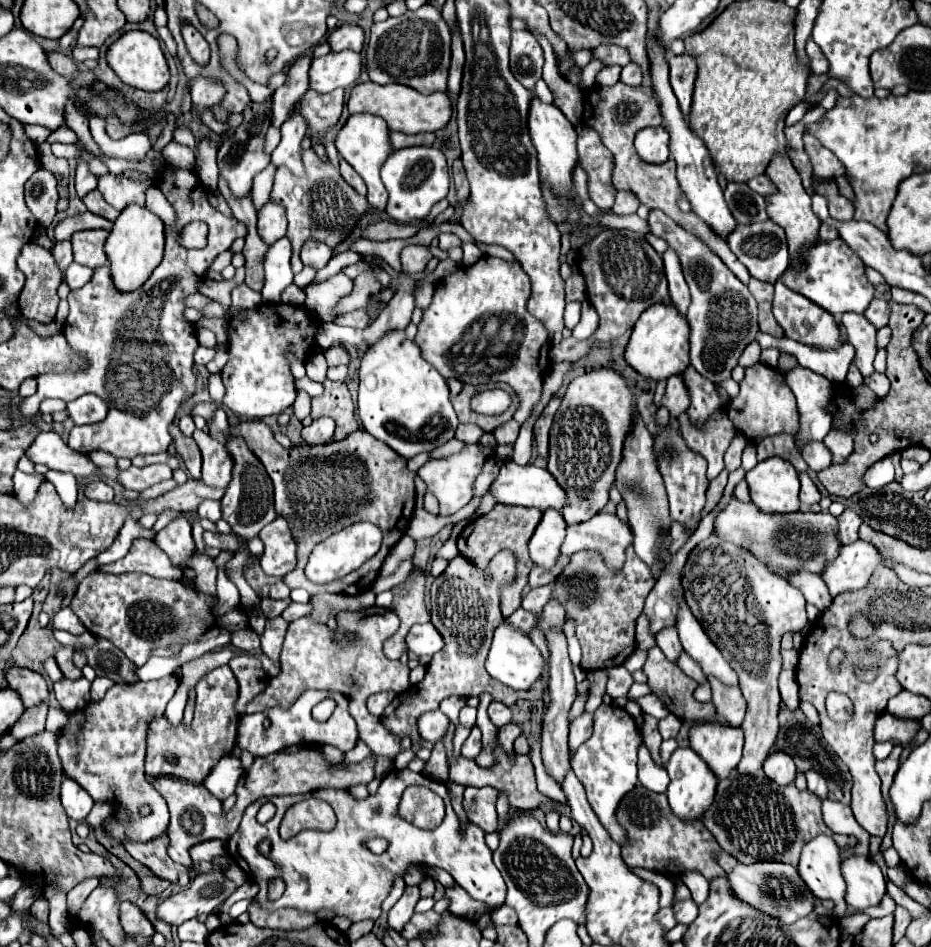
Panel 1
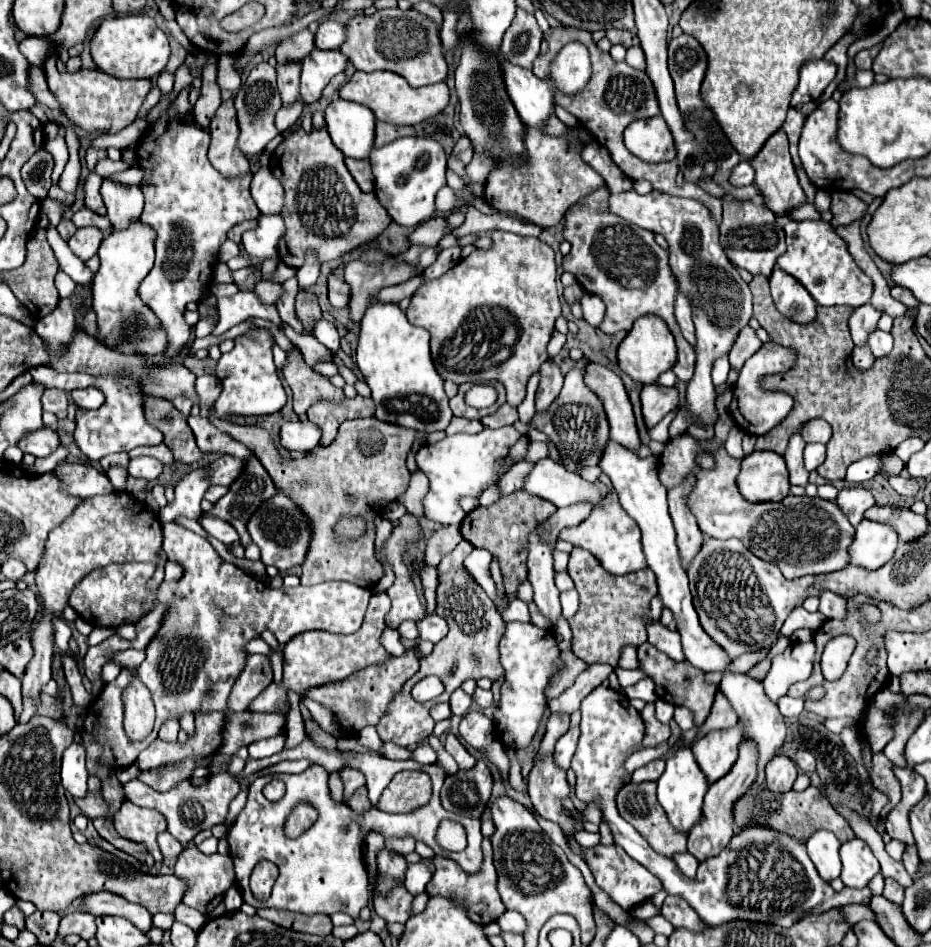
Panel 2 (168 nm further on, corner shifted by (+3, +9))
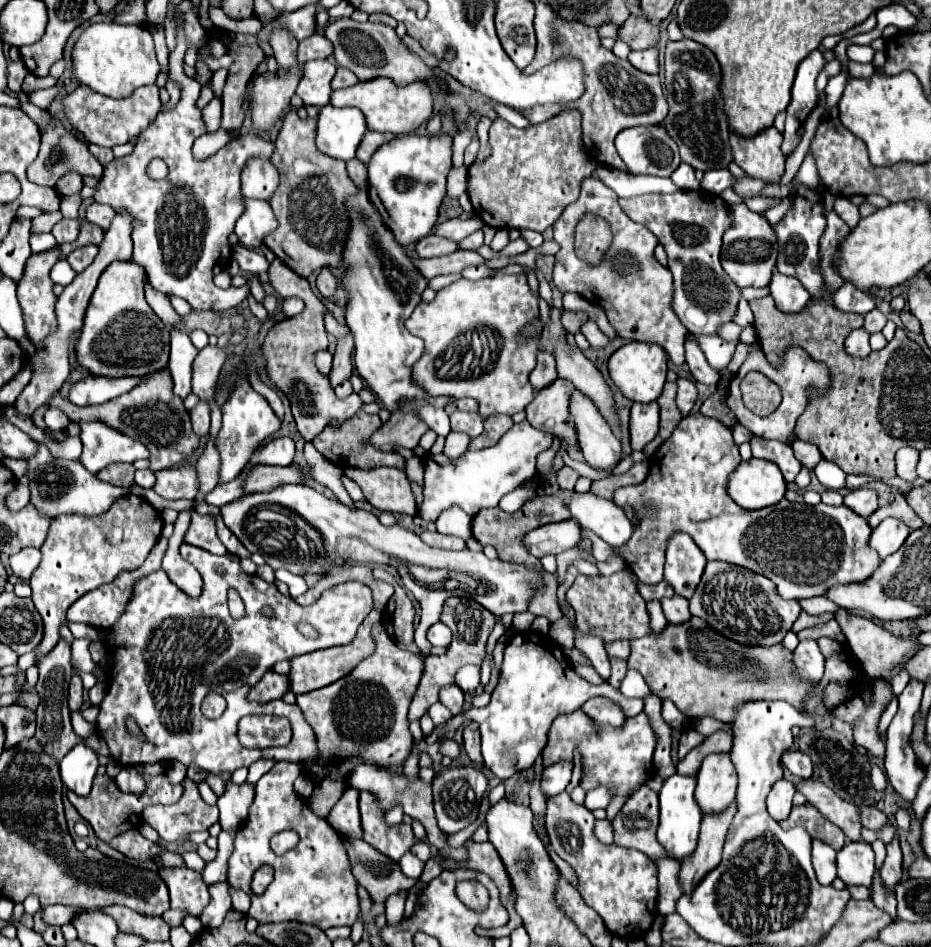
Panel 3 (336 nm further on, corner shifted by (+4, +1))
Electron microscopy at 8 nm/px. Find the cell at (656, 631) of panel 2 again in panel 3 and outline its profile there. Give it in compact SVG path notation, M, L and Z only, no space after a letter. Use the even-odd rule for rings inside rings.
M648 602L648 614L650 614L650 628L652 628L652 634L660 634L668 622L662 614L662 608L660 608L660 602Z

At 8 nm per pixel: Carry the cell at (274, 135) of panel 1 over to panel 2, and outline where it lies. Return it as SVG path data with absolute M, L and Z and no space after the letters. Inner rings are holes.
M297 100L297 102L289 104L289 106L283 106L283 108L277 112L277 118L275 118L277 130L279 130L279 132L289 130L289 128L299 120L299 116L301 116L301 112L303 112L303 106L305 106L305 104L303 104L301 100Z

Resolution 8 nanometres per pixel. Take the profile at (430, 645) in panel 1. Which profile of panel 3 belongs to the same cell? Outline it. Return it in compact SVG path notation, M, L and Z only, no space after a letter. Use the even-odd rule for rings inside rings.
M436 622L428 628L428 640L432 646L448 646L452 642L452 632L442 624L442 622Z

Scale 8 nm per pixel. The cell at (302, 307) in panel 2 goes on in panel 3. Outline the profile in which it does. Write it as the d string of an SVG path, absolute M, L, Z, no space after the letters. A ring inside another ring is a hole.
M278 258L270 264L268 276L272 280L274 290L280 292L280 296L300 296L306 302L306 310L302 314L292 316L284 322L278 322L270 328L270 332L266 334L262 352L266 356L266 370L272 378L272 382L290 398L290 406L292 406L294 420L298 424L298 432L302 434L304 440L314 440L328 422L332 422L332 420L344 422L344 420L352 418L360 410L362 400L358 398L358 394L350 394L348 398L340 400L334 394L330 380L324 378L314 366L314 352L328 348L328 338L326 338L324 320L322 320L326 306L314 296L308 280L294 274Z

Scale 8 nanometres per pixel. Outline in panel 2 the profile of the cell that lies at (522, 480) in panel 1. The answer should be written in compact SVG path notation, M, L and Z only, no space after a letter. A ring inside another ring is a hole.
M545 458L535 464L531 474L525 478L525 490L541 496L555 506L571 506L587 502L593 508L603 502L603 494L593 482L583 480L579 474L569 472L563 464Z

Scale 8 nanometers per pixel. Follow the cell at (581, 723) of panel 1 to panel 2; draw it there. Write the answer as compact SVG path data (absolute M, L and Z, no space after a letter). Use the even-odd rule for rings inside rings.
M569 728L569 732L565 736L561 736L561 740L557 742L555 752L553 752L553 760L559 768L563 768L563 770L571 768L571 758L577 748L577 738L579 738L579 728Z

